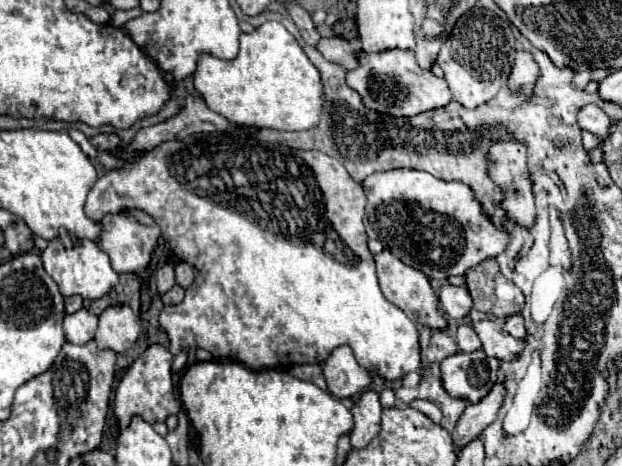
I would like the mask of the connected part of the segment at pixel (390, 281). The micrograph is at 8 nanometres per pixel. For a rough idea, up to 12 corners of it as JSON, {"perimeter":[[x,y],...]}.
{"perimeter":[[375,255],[383,295],[419,325],[443,329],[437,295],[419,269]]}

